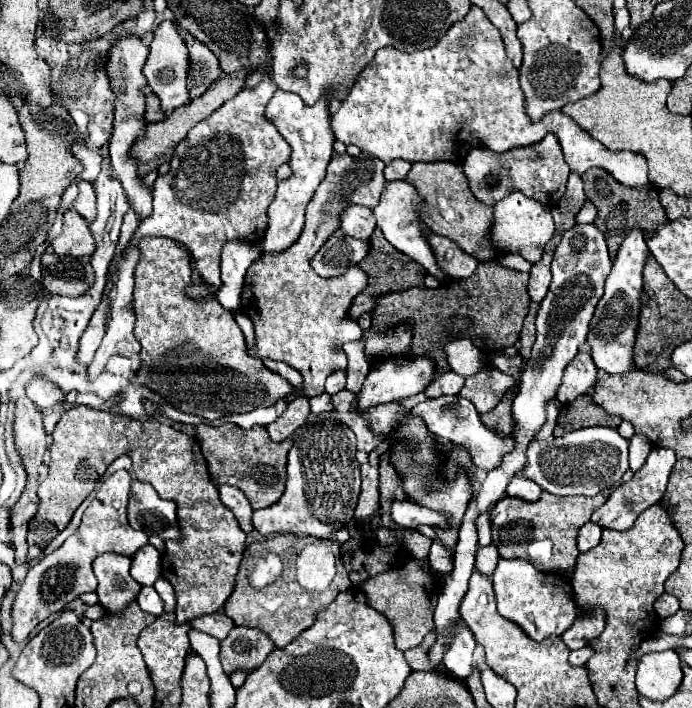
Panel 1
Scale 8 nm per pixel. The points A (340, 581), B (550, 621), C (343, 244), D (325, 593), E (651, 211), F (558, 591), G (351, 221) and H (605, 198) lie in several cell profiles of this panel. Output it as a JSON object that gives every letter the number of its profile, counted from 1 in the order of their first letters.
{"A":1,"B":2,"C":3,"D":1,"E":4,"F":2,"G":5,"H":4}

